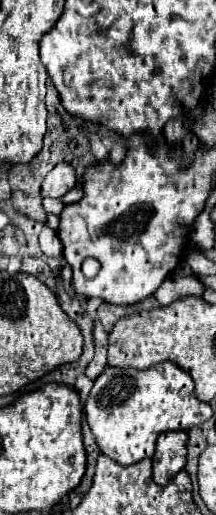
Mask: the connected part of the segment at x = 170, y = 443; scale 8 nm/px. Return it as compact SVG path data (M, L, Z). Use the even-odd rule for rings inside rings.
M186 432L160 434L152 464L154 482L166 486L186 464Z

